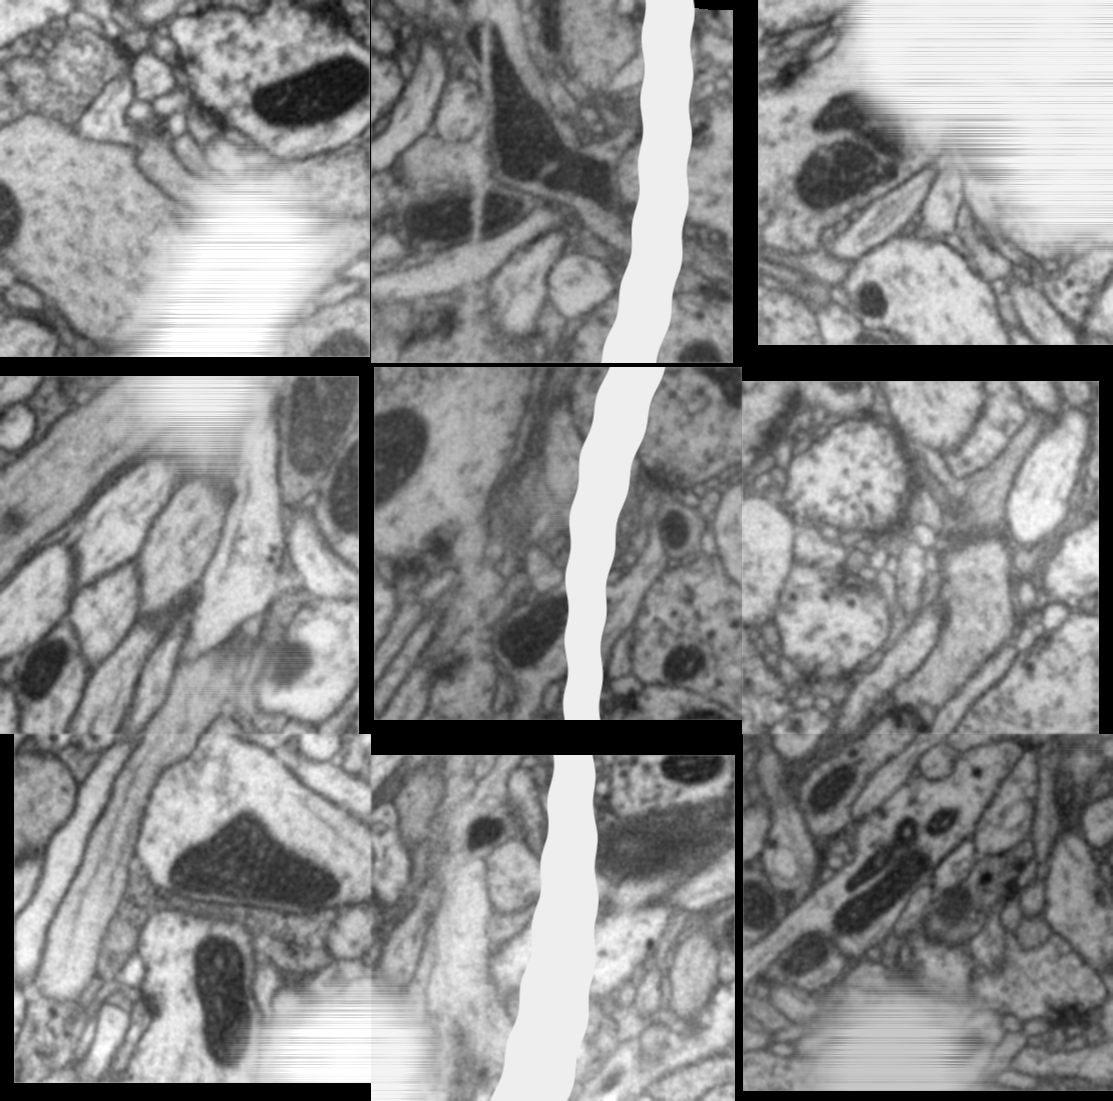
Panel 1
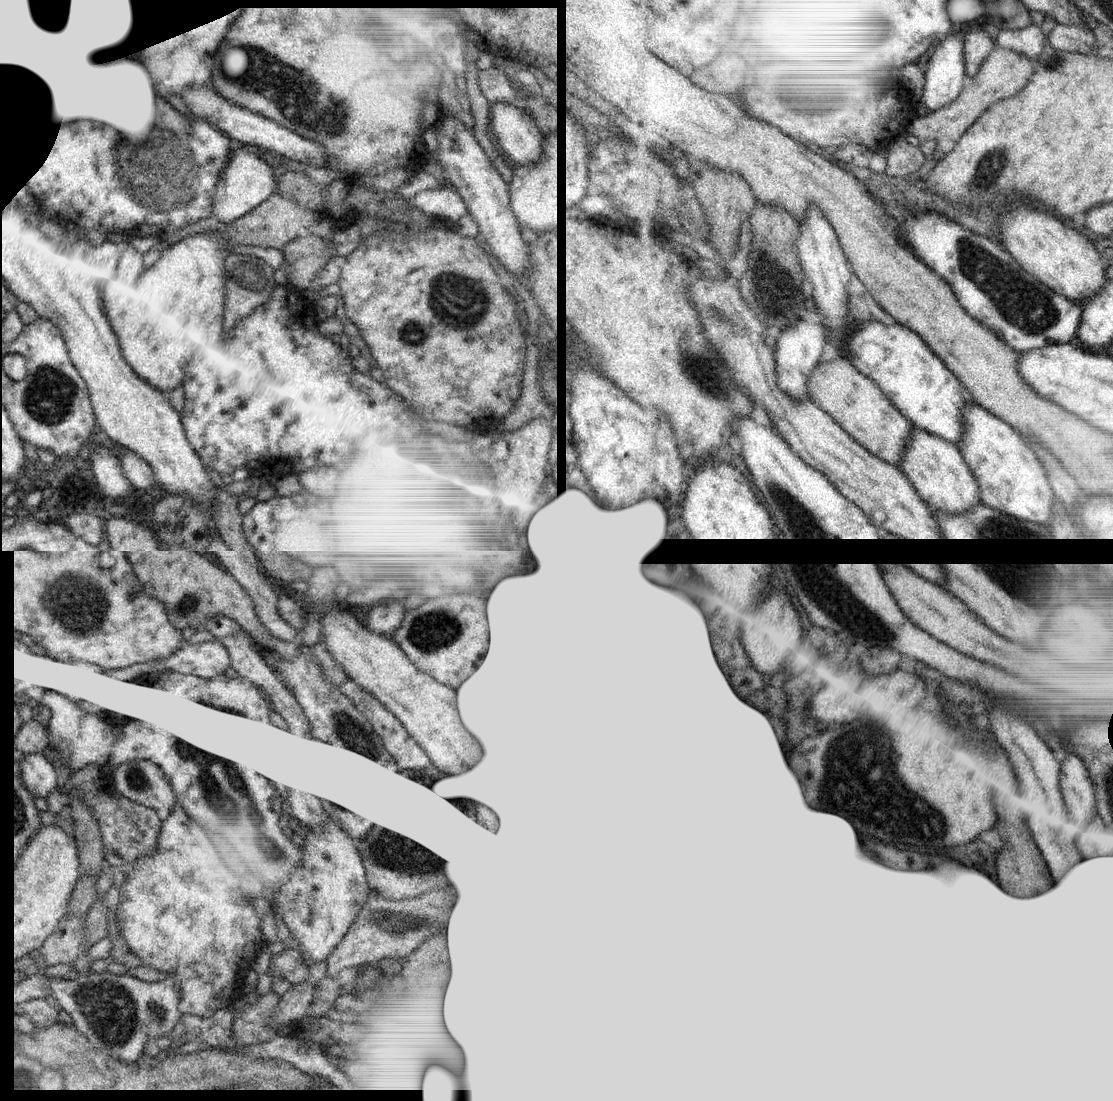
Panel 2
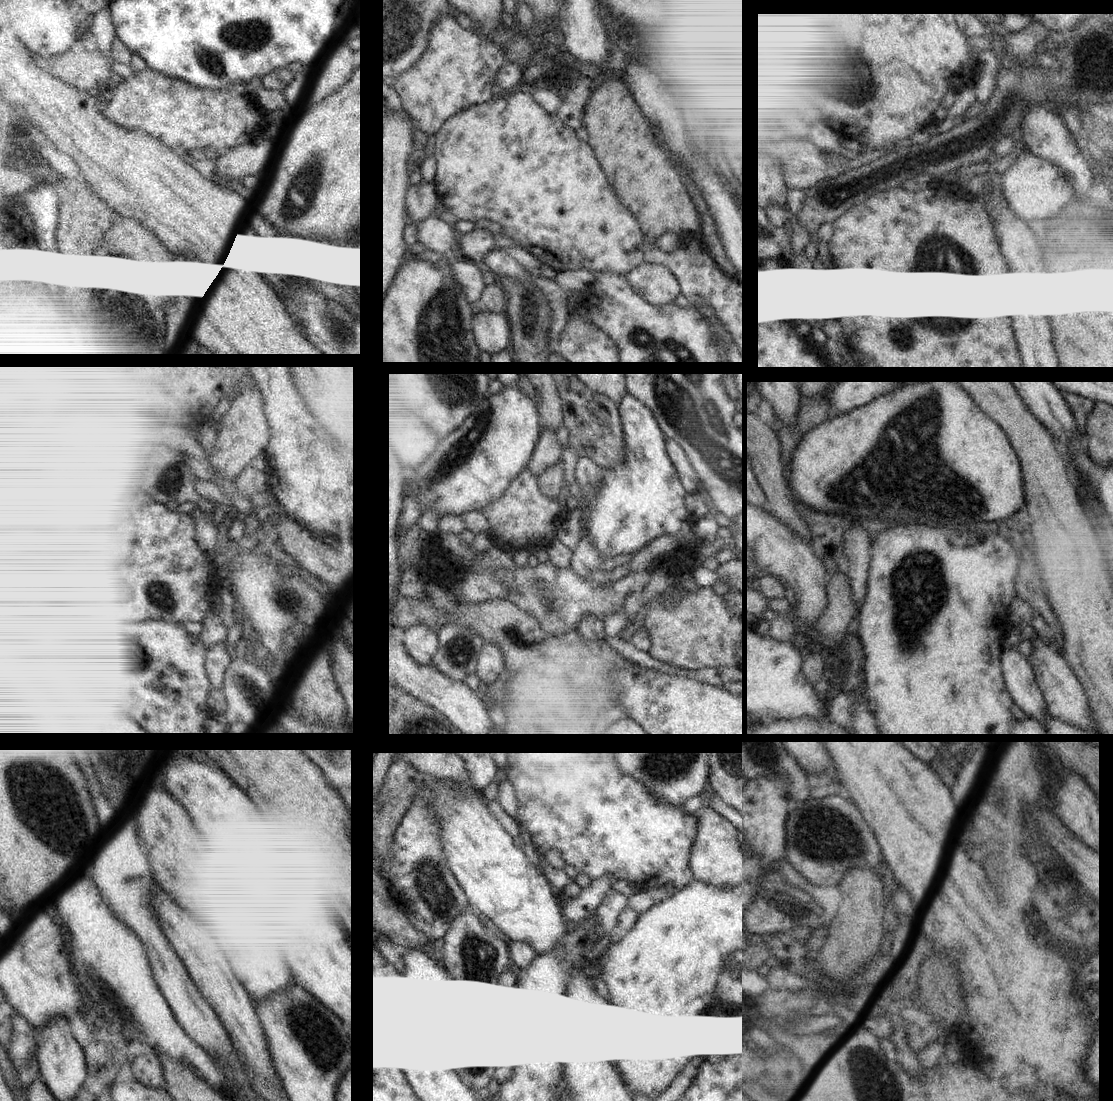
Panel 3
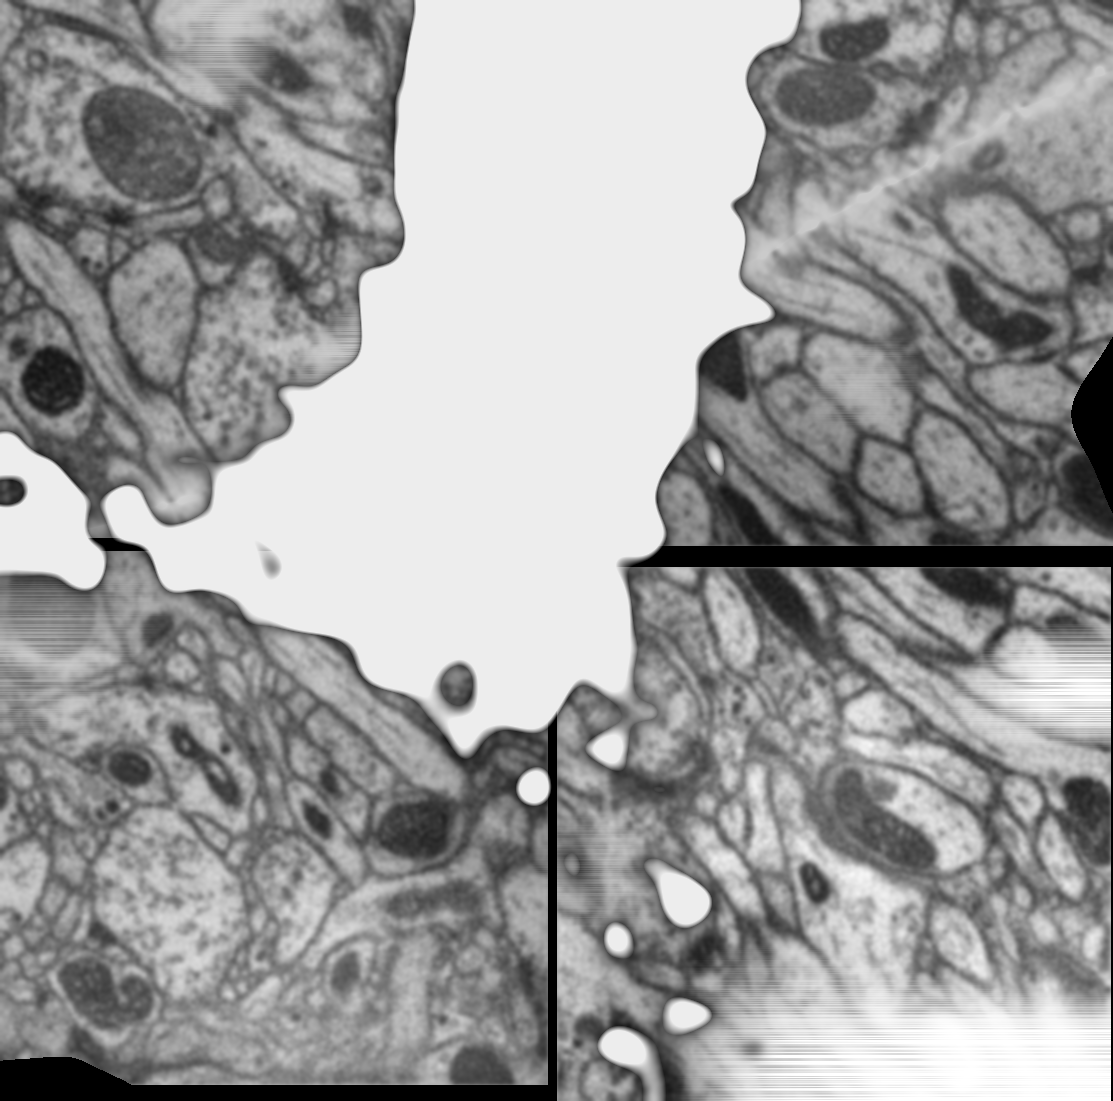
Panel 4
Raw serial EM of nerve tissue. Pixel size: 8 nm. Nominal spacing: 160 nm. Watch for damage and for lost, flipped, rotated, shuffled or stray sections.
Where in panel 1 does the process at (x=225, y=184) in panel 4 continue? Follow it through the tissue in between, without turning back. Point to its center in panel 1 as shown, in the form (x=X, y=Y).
(x=940, y=213)

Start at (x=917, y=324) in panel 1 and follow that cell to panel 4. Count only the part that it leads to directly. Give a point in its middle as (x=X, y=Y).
(x=152, y=295)

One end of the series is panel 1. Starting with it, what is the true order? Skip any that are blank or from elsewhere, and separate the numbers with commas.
1, 3, 2, 4

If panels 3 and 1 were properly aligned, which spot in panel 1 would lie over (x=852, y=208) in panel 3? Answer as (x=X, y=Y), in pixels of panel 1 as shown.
(x=812, y=306)

